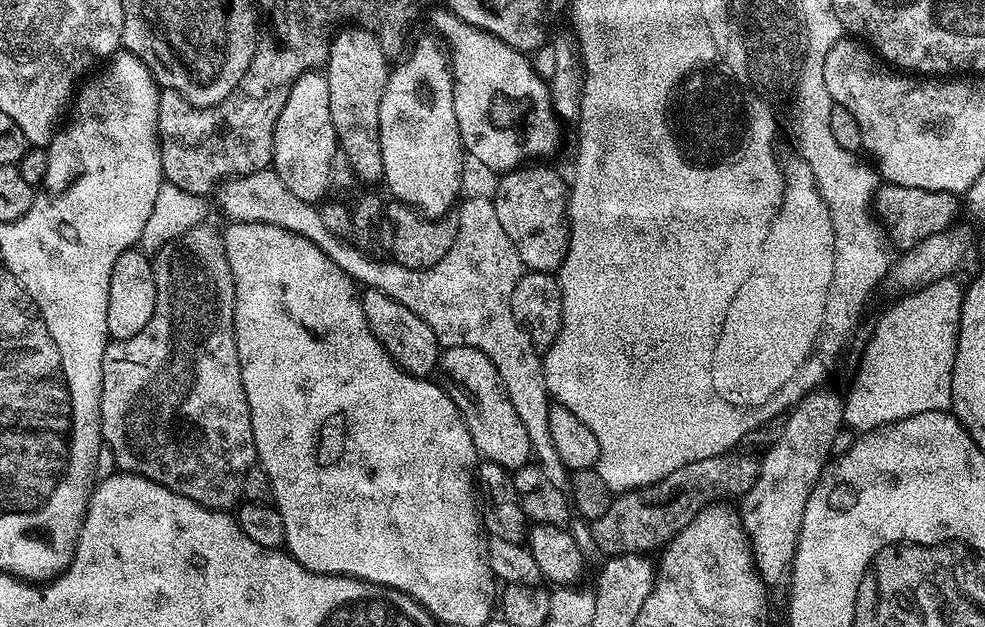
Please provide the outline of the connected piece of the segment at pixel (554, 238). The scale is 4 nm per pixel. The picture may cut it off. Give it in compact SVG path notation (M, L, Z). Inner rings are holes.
M532 162L503 173L499 177L494 203L502 230L510 234L510 242L514 242L525 269L555 273L563 264L568 249L569 185L565 177L563 180L554 169L544 164L547 163Z

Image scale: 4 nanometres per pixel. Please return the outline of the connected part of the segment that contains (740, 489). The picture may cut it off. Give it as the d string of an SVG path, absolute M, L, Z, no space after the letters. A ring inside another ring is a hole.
M725 454L690 462L682 470L674 470L664 480L635 492L622 492L613 499L610 510L602 518L591 521L592 537L605 557L622 556L626 552L652 554L655 548L663 549L709 504L739 501L754 486L760 465L748 456Z

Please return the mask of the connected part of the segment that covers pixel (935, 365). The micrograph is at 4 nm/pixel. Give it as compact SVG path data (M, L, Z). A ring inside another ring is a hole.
M949 278L917 287L909 296L892 304L880 316L880 321L872 328L872 337L864 348L864 365L856 376L856 381L848 388L848 396L843 397L844 423L856 434L872 432L914 414L926 414L930 410L949 411L952 407L952 371L956 357L956 339L960 329L960 307L964 301L961 285Z

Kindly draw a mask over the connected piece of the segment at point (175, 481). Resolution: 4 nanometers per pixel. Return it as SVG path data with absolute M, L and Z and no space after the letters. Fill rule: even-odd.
M205 222L194 226L194 230L186 230L186 234L174 238L174 242L162 246L154 253L152 269L156 287L156 305L150 322L146 322L146 326L142 326L142 330L138 330L134 338L112 340L104 347L100 383L100 435L103 443L113 451L119 471L138 474L150 482L158 482L158 486L166 486L166 490L174 490L174 494L182 494L204 508L232 510L241 503L244 494L242 482L246 478L246 470L253 468L257 458L254 430L250 422L250 406L246 402L246 390L242 386L242 370L234 330L234 306L236 305L234 274L226 258L224 237L219 231L215 232L210 225L211 223Z

